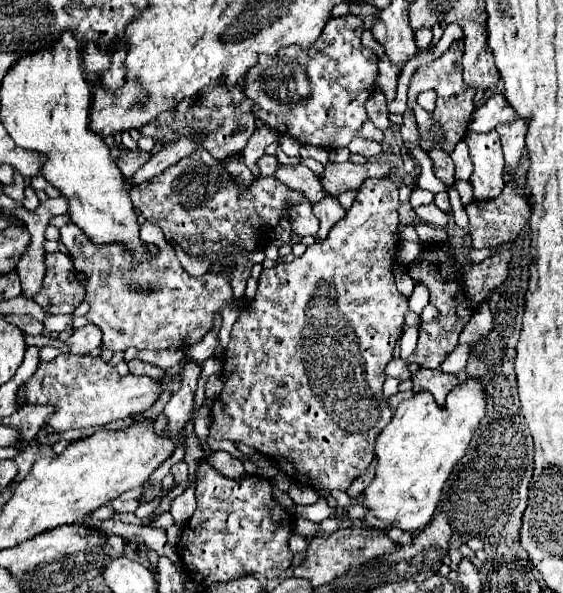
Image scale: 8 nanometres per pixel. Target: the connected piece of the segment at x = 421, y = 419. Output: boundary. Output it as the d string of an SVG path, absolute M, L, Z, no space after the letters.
M466 378L464 382L460 382L448 394L446 406L438 406L432 394L426 390L420 390L412 398L402 400L394 412L392 422L376 438L376 456L378 456L376 478L364 490L366 494L364 506L370 510L366 516L366 526L380 528L380 530L388 526L398 526L410 532L424 528L432 520L444 482L448 480L454 464L458 464L464 458L470 440L474 436L474 430L484 416L486 416L486 390L480 378Z

